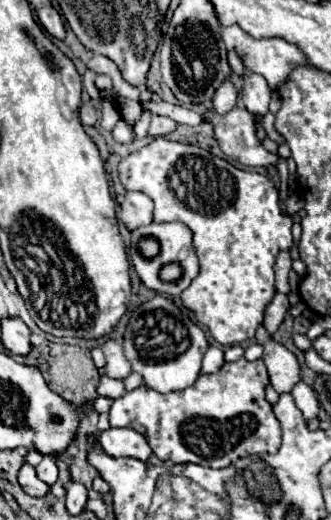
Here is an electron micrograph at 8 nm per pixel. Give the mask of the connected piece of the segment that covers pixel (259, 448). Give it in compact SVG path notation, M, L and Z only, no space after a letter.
M239 358L235 362L223 364L223 368L217 374L201 374L193 386L187 386L185 390L177 392L155 392L147 386L139 386L133 392L123 394L117 398L109 410L111 426L127 426L137 432L141 432L149 446L153 448L155 456L163 462L173 464L201 464L209 468L225 468L233 460L251 456L251 454L263 454L263 452L277 452L281 446L281 428L273 414L273 408L265 400L265 388L269 384L267 366L263 360L249 362L245 358Z

